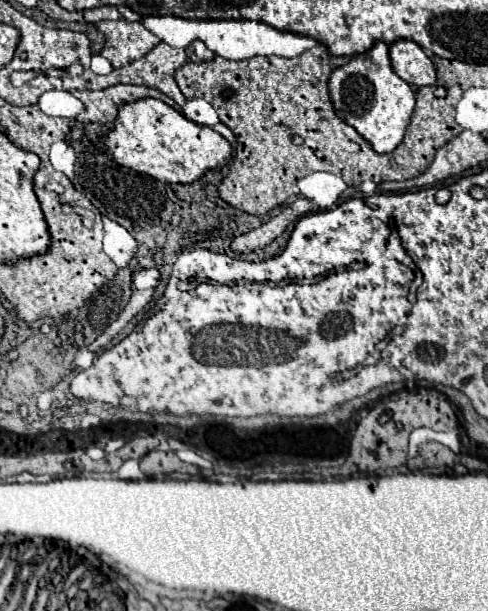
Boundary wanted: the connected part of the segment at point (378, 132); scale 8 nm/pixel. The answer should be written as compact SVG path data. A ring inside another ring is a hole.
M377 42L367 54L355 56L351 62L333 70L329 78L329 94L335 106L335 114L345 124L353 126L377 154L393 152L403 140L415 108L415 92L393 72L387 44ZM373 64L377 64L375 70L371 68Z

